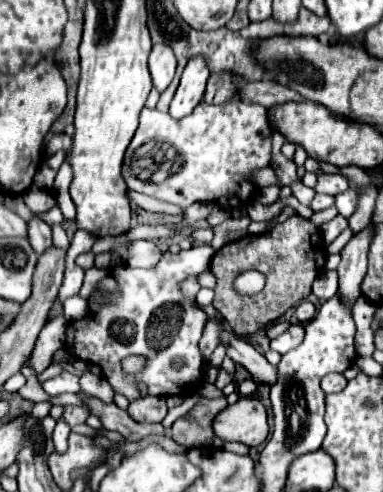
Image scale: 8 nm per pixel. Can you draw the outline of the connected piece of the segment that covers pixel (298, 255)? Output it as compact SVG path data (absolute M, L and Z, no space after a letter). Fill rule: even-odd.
M294 214L286 222L276 224L274 230L258 236L244 236L240 240L228 242L214 254L212 272L218 278L214 308L224 316L226 324L236 336L250 336L266 330L268 324L278 320L288 312L288 308L300 304L312 288L312 282L326 264L326 248L322 242L322 232L310 220ZM242 270L260 270L266 274L266 288L258 296L238 296L232 290L232 280Z

